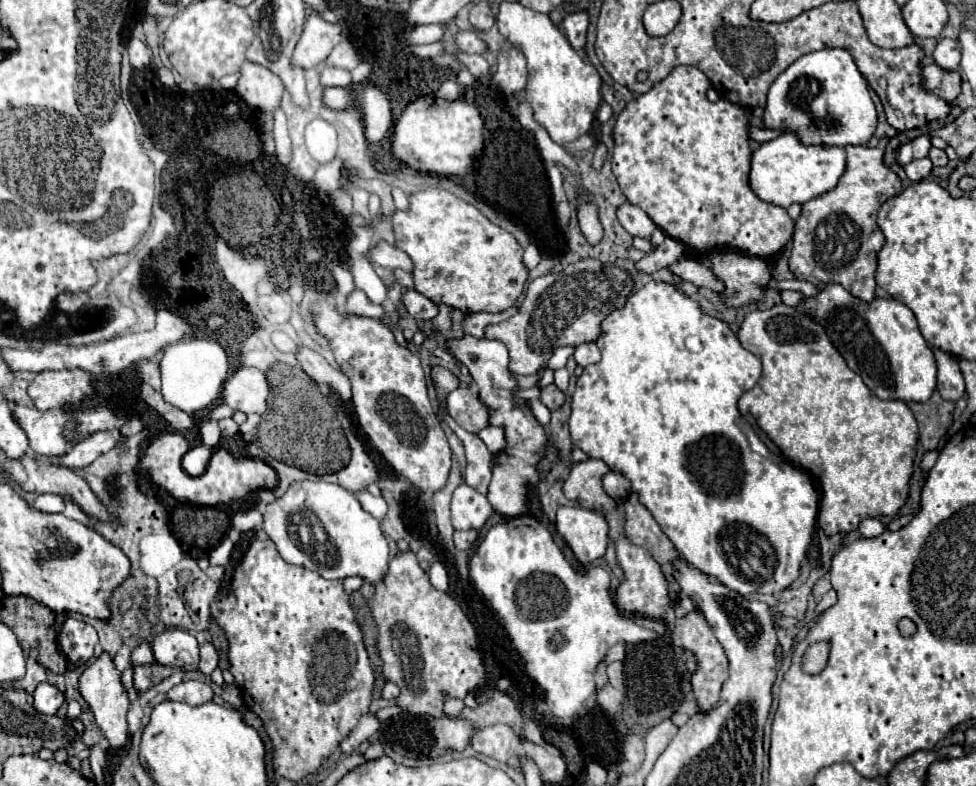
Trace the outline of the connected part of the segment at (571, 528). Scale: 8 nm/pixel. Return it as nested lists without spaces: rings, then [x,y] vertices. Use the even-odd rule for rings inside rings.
[[[560,507],[556,513],[556,529],[580,563],[596,561],[606,551],[608,525],[596,511],[582,507]]]

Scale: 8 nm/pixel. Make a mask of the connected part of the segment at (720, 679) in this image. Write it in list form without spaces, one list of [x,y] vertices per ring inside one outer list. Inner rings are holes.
[[[692,611],[686,617],[676,619],[676,629],[672,631],[672,641],[674,641],[674,645],[692,651],[696,657],[698,667],[690,677],[690,685],[692,685],[692,693],[694,693],[694,701],[696,701],[698,709],[702,713],[714,709],[720,703],[720,689],[722,689],[724,681],[728,679],[728,657],[724,653],[724,647],[714,637],[710,625],[706,623],[704,615],[700,611]]]

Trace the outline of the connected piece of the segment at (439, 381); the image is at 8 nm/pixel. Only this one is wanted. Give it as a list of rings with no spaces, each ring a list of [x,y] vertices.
[[[432,367],[432,381],[434,381],[434,385],[436,385],[436,393],[438,393],[438,397],[442,399],[442,407],[444,407],[446,395],[448,395],[452,389],[458,387],[458,377],[456,377],[452,371],[444,369],[444,367]]]

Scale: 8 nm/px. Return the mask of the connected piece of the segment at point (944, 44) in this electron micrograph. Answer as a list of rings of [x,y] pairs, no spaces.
[[[944,37],[938,41],[938,47],[934,51],[934,61],[944,69],[958,69],[960,65],[960,41],[954,37]]]

